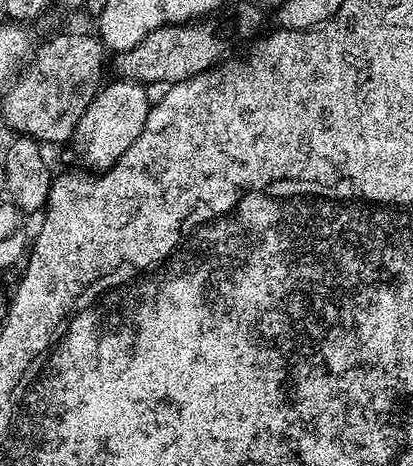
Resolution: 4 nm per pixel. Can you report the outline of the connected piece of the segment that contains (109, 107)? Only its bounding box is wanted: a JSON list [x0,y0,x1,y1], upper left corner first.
[70,80,150,172]

